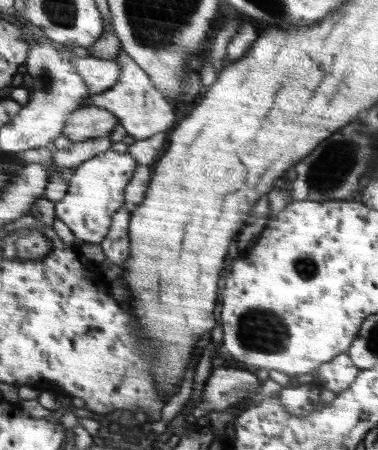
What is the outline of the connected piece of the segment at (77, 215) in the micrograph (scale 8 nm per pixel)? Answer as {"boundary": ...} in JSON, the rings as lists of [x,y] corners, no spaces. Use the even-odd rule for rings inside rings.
{"boundary":[[[111,149],[83,162],[69,179],[65,196],[55,201],[54,216],[67,225],[80,243],[101,243],[110,229],[113,215],[125,203],[124,191],[137,165],[129,153]]]}

